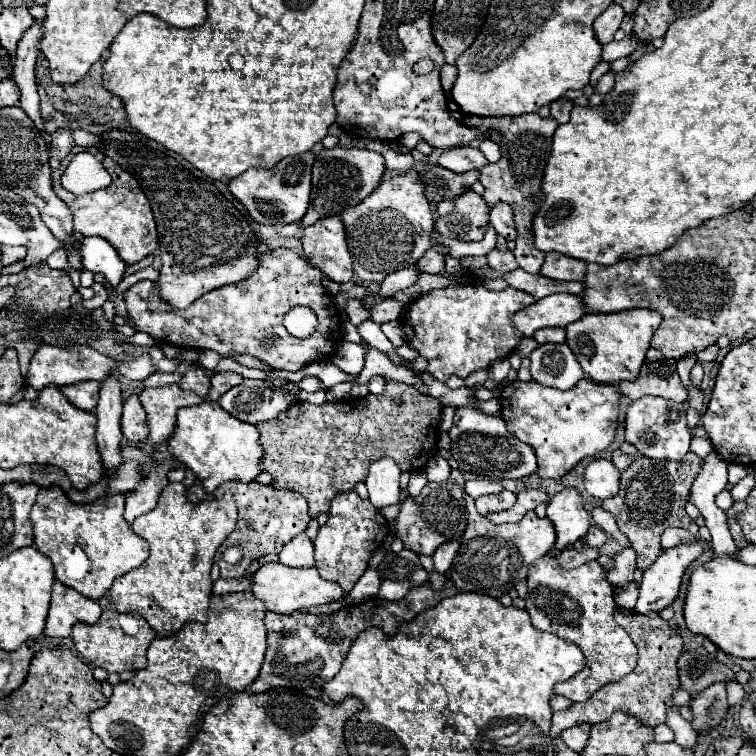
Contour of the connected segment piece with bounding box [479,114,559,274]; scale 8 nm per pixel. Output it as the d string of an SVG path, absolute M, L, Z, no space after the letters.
M523 114L523 116L503 116L503 118L481 118L481 132L499 132L501 134L501 160L495 164L487 164L480 170L479 182L485 186L485 202L490 207L498 202L506 202L515 212L515 226L519 230L519 236L515 240L515 258L519 266L525 272L537 274L543 266L545 254L535 250L533 246L533 234L531 234L531 220L533 214L537 212L537 204L531 196L541 194L541 180L543 180L543 170L547 164L547 156L551 152L551 138L557 128L555 118L539 118L539 114Z

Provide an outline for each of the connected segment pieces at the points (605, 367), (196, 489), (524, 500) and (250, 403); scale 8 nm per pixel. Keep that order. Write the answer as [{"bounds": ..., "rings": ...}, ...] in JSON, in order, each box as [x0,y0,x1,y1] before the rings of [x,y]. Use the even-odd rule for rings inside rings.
[{"bounds":[567,310,661,384],"rings":[[[627,310],[615,314],[585,314],[567,326],[567,344],[573,350],[587,378],[597,384],[615,384],[635,380],[649,350],[653,332],[659,328],[661,316],[653,310]]]},{"bounds":[187,482,311,580],"rings":[[[195,482],[189,490],[187,490],[187,496],[191,502],[201,502],[201,500],[209,500],[209,498],[221,498],[225,490],[231,490],[235,500],[237,500],[237,510],[239,510],[239,522],[237,522],[237,528],[235,532],[231,534],[231,538],[227,538],[223,542],[223,546],[217,550],[215,554],[215,562],[219,564],[221,568],[221,576],[225,580],[229,578],[241,578],[245,574],[245,568],[253,562],[253,560],[259,560],[263,556],[269,556],[269,554],[279,554],[281,548],[291,540],[295,538],[297,534],[305,532],[307,528],[307,522],[311,520],[309,518],[309,512],[307,512],[307,500],[301,496],[301,494],[295,494],[293,490],[275,490],[269,486],[263,486],[263,484],[257,484],[257,482],[223,482],[215,492],[211,494],[205,494],[205,490],[201,488],[199,482]],[[231,546],[241,546],[243,548],[243,558],[237,562],[237,564],[229,564],[223,560],[223,552]]]},{"bounds":[487,490,549,524],"rings":[[[525,490],[525,492],[517,494],[517,502],[515,502],[513,508],[497,512],[497,514],[489,514],[487,518],[491,522],[495,522],[495,524],[501,524],[501,522],[519,522],[527,512],[535,510],[537,504],[547,504],[547,502],[549,502],[547,492],[543,492],[543,490]]]},{"bounds":[219,380,297,424],"rings":[[[243,380],[219,398],[223,410],[249,424],[271,420],[293,402],[297,402],[295,394],[283,388],[269,388],[265,380]]]}]

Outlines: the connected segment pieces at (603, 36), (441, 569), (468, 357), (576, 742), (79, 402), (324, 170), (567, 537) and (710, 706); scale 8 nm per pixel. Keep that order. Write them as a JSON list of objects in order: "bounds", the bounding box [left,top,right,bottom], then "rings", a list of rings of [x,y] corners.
[{"bounds":[593,4,625,44],"rings":[[[611,4],[601,16],[595,18],[593,22],[593,32],[595,32],[595,38],[601,42],[601,44],[609,44],[613,40],[613,34],[619,30],[621,26],[621,20],[623,20],[625,12],[619,4]]]},{"bounds":[433,542,459,574],"rings":[[[445,542],[433,554],[433,568],[439,574],[445,574],[451,568],[451,562],[459,550],[459,542]]]},{"bounds":[401,282,533,382],"rings":[[[483,282],[451,284],[415,298],[407,306],[401,326],[407,342],[429,362],[427,372],[435,380],[445,382],[449,376],[467,378],[471,372],[507,358],[523,338],[515,324],[511,324],[511,316],[533,302],[533,296],[515,288],[495,292]]]},{"bounds":[561,724,591,752],"rings":[[[575,724],[575,726],[571,726],[571,728],[567,728],[567,730],[561,732],[561,740],[563,740],[571,750],[579,752],[579,750],[585,746],[587,738],[589,738],[589,730],[591,730],[589,724]]]},{"bounds":[61,380,99,412],"rings":[[[95,380],[63,386],[61,390],[63,390],[63,396],[71,404],[75,404],[75,408],[81,408],[81,410],[87,410],[87,412],[95,412],[97,398],[99,398],[99,384]]]},{"bounds":[301,146,385,228],"rings":[[[315,146],[313,150],[315,150],[313,190],[311,190],[311,204],[309,204],[309,210],[307,210],[307,214],[301,218],[301,226],[303,226],[303,228],[315,224],[315,222],[321,220],[321,218],[339,216],[343,210],[347,210],[347,208],[351,208],[351,206],[357,206],[367,194],[371,194],[371,192],[379,186],[379,182],[381,182],[381,178],[383,178],[383,172],[385,172],[383,156],[377,154],[377,152],[371,152],[371,150],[341,148],[341,146],[335,146],[335,148],[321,148],[319,154],[317,154],[317,146]]]},{"bounds":[545,488,591,552],"rings":[[[565,488],[555,494],[547,504],[545,518],[551,520],[557,534],[553,552],[563,552],[573,546],[591,526],[591,518],[583,508],[583,498],[575,488]]]},{"bounds":[691,684,729,734],"rings":[[[711,684],[703,690],[691,704],[693,710],[693,730],[699,734],[711,734],[721,720],[725,718],[729,704],[727,704],[727,690],[725,684]]]}]

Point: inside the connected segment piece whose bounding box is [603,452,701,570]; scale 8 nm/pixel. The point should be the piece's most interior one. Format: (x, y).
(653, 493)

